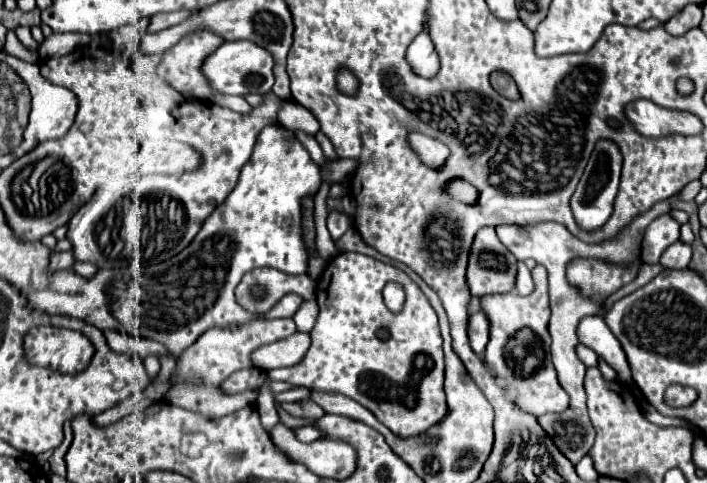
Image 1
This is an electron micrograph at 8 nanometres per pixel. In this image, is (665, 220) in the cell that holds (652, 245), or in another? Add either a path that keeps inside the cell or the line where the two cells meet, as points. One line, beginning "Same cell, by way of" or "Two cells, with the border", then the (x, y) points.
Same cell, by way of (658, 232)

